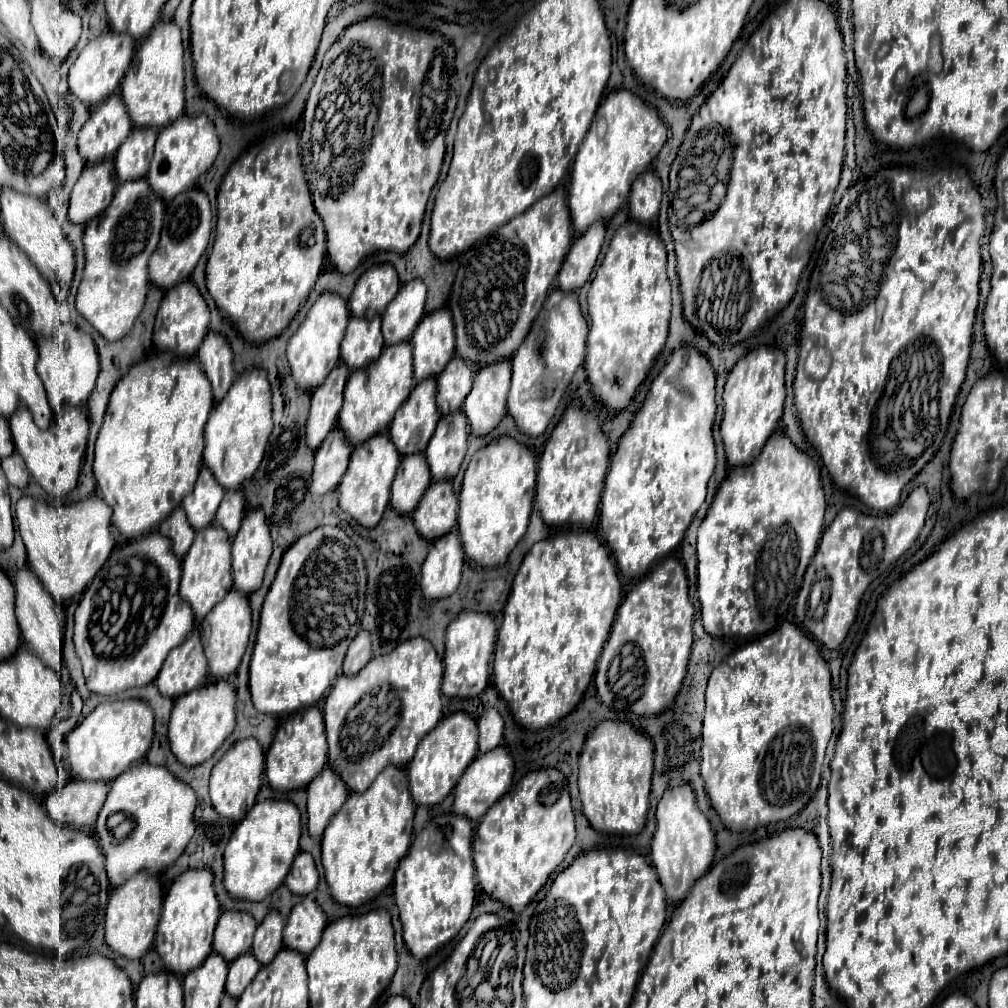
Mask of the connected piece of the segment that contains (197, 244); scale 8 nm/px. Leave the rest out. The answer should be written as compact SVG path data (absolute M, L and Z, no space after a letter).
M201 188L181 192L171 202L167 202L161 240L155 254L149 260L151 282L167 290L175 286L179 280L189 280L193 268L197 266L201 254L209 244L209 238L211 238L211 206L207 194Z

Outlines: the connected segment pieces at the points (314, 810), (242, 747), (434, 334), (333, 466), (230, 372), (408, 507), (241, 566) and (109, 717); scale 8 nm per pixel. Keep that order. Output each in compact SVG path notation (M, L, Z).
M329 764L311 780L307 786L307 816L309 816L309 834L321 838L329 818L343 806L349 796L347 784L329 768Z
M247 738L247 740L235 742L225 752L225 756L213 766L211 778L209 778L209 796L211 796L213 808L223 818L227 818L231 822L239 822L253 808L259 786L261 786L263 760L265 760L265 754L263 754L263 748L259 746L259 742L255 738Z
M437 308L421 318L411 336L415 352L415 382L437 376L455 356L455 324L447 308Z
M339 426L323 440L323 444L315 452L315 468L311 480L313 496L323 496L335 490L347 470L353 446L347 444Z
M209 332L197 350L197 360L203 364L203 370L211 380L215 400L221 400L235 378L233 350L227 338L219 332Z
M423 454L403 456L391 488L391 506L397 512L413 512L415 504L419 502L419 496L423 496L429 482L431 472L427 468L425 456Z
M263 508L247 512L233 538L233 586L251 594L261 586L265 566L271 556L271 532Z
M117 700L99 704L65 738L69 770L81 780L109 782L125 772L133 760L145 758L153 740L153 712L145 700Z

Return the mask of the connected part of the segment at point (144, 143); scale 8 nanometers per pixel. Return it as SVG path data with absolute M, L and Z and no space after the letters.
M133 128L131 136L121 144L119 152L115 154L115 172L119 182L133 180L147 174L151 152L155 146L157 132L153 128Z

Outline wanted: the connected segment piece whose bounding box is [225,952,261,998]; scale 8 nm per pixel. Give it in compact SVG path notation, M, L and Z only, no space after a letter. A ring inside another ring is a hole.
M245 952L243 956L235 958L229 964L225 992L239 998L243 994L243 988L247 988L247 984L251 984L251 980L255 978L255 972L259 972L259 968L261 968L261 964L255 960L255 956L251 952Z

